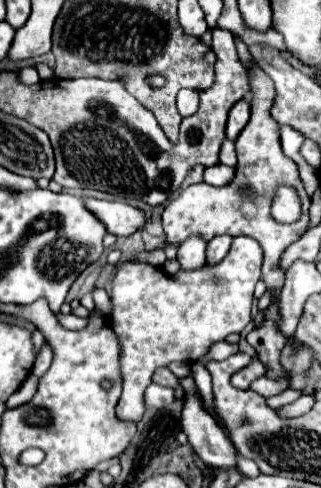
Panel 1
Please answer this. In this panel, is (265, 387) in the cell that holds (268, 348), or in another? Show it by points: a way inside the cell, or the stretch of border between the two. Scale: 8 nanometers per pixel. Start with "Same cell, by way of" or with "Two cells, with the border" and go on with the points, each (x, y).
Two cells, with the border (265, 377), (267, 379), (270, 379), (271, 381), (284, 382), (284, 380), (288, 378), (289, 374)

